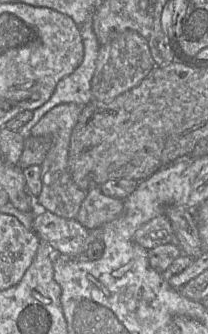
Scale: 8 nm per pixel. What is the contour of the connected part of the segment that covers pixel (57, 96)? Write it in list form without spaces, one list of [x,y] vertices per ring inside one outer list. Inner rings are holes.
[[[88,17],[79,26],[79,29],[84,46],[83,61],[73,73],[57,83],[51,98],[44,105],[34,110],[32,118],[17,131],[24,139],[31,136],[31,129],[55,106],[75,103],[84,107],[93,101],[91,80],[96,70],[100,44],[93,30],[92,17]]]

